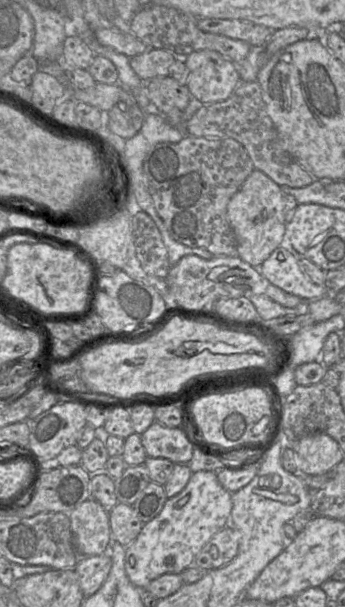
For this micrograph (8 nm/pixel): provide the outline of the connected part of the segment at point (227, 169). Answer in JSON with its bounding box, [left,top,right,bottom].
[144,135,253,256]

